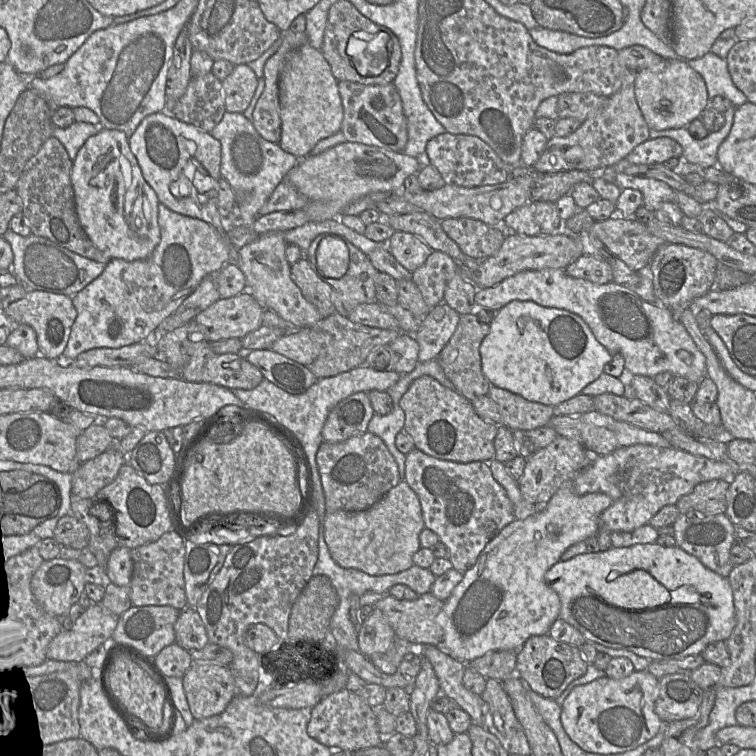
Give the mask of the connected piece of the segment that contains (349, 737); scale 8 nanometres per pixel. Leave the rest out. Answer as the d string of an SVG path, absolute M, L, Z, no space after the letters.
M342 689L323 697L311 708L307 733L319 743L333 750L354 752L360 749L384 746L375 709L369 706L357 693Z

